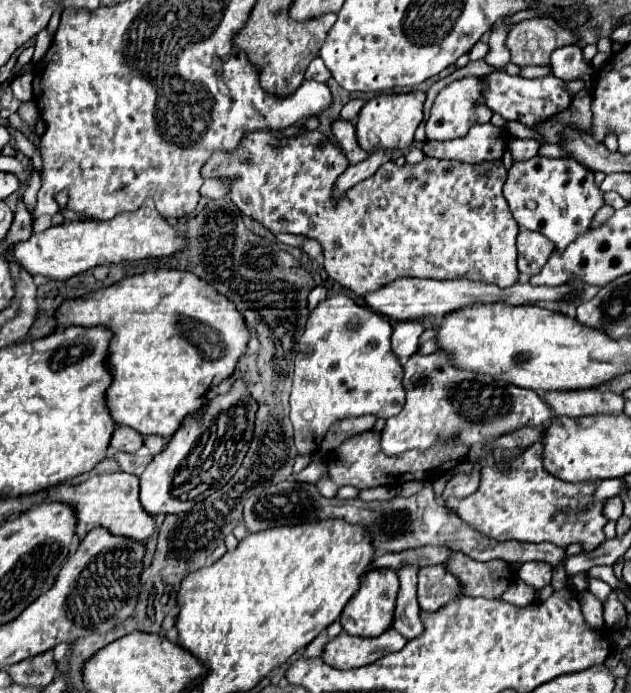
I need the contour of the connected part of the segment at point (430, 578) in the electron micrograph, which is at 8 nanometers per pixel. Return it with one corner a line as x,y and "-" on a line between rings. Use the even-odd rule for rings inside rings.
441,564
419,570
417,598
423,610
437,610
437,606
447,604
447,600
459,596
459,584
451,572

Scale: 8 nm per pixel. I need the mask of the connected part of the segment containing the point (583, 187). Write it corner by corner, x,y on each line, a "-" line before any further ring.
535,156
525,162
513,162
503,192
519,228
545,234
557,252
563,252
569,242
585,234
591,228
595,212
605,204
593,172
571,158
553,160

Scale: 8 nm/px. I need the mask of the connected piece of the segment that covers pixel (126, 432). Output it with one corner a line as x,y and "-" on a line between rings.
119,426
111,436
111,448
119,452
135,452
143,446
143,436
127,426

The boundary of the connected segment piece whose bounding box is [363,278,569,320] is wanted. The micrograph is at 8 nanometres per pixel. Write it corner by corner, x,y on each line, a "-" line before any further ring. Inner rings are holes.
397,278
379,290
365,294
363,300
365,304
393,320
415,320
423,316
435,316
441,318
447,312
459,310
469,304
487,304
487,302
507,302
507,304
527,304
527,302
557,302
563,294
569,292
569,286
557,286
557,288
547,288
547,286
531,286
529,282
517,282
509,288
499,288
495,284
483,284
483,282
473,282
467,278
459,280
423,280
423,278

